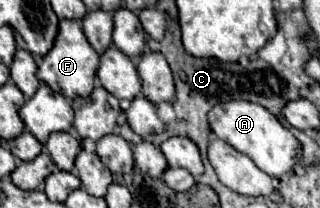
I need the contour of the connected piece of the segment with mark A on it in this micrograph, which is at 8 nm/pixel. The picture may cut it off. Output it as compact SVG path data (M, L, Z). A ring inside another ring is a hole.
M246 100L216 104L208 120L210 120L212 132L220 140L228 142L232 148L246 154L260 170L264 170L274 178L282 178L284 174L294 172L294 166L302 158L302 144L294 138L294 134L288 128L280 124L280 120L272 112L262 108L260 104L252 104Z

